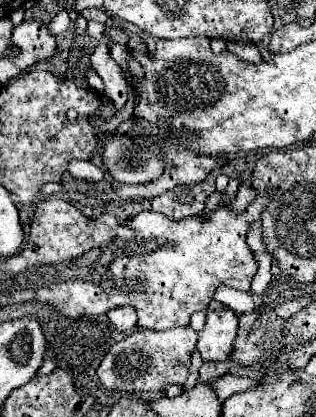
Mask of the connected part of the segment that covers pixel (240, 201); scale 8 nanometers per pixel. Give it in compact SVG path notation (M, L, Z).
M241 181L238 187L237 197L232 201L231 207L235 213L242 213L244 209L255 199L257 191Z

